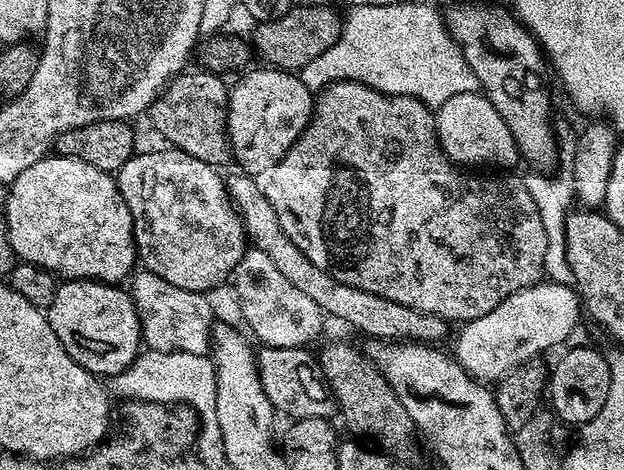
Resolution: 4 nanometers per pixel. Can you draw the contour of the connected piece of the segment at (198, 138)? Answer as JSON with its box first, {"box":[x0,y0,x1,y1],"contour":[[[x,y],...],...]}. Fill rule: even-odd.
{"box":[148,69,231,167],"contour":[[[198,69],[194,73],[185,71],[169,81],[167,88],[157,97],[148,112],[148,119],[153,127],[166,140],[163,142],[166,142],[171,148],[186,151],[188,155],[194,155],[196,159],[217,167],[224,167],[224,164],[231,162],[231,149],[228,146],[226,130],[230,89],[222,80],[224,79],[219,74],[211,71],[202,69]]]}

